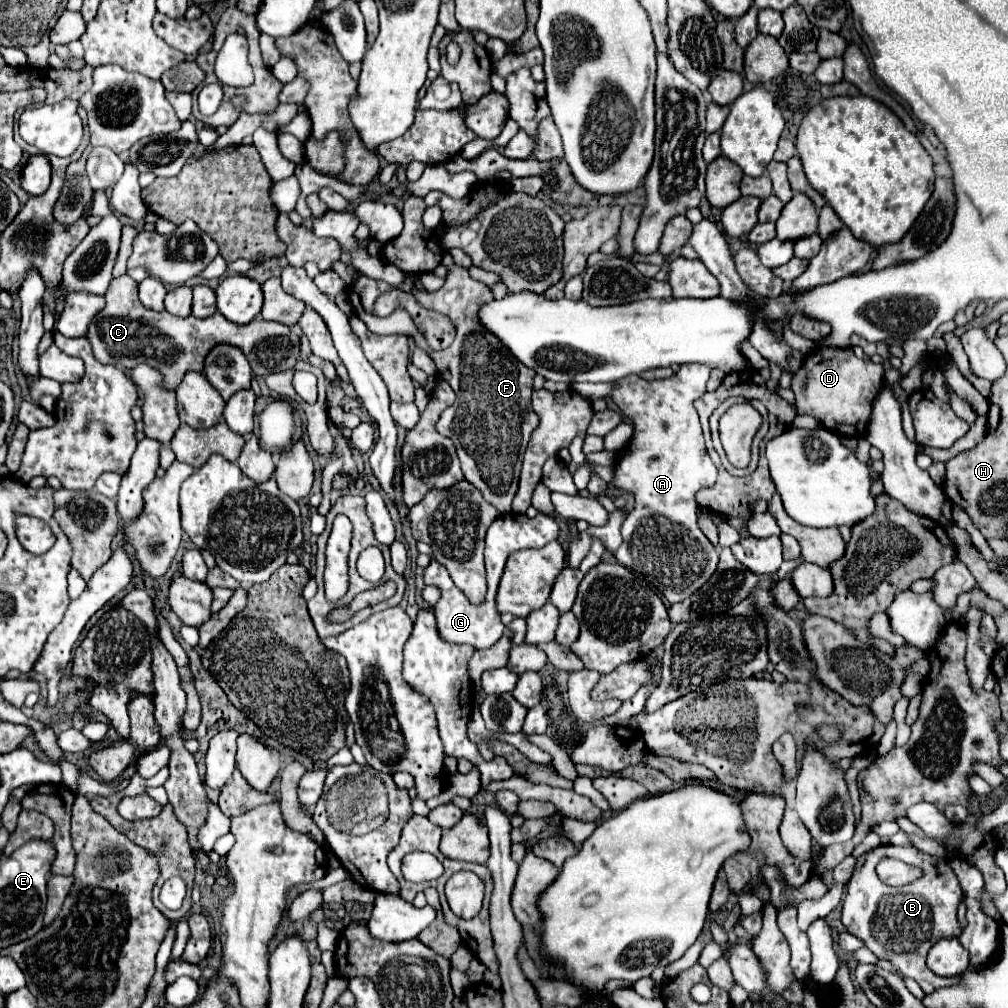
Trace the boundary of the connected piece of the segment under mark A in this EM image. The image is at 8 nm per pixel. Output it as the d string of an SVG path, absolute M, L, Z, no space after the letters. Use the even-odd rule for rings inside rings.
M682 364L676 374L664 380L644 380L630 374L618 382L588 384L574 382L572 390L586 400L612 398L626 418L632 420L634 436L624 454L614 464L612 486L620 492L634 494L634 510L622 524L622 546L616 560L634 572L644 574L666 596L670 604L694 594L716 570L718 554L698 528L698 504L694 494L716 484L716 466L704 448L702 428L694 400L706 392L712 368L704 364Z

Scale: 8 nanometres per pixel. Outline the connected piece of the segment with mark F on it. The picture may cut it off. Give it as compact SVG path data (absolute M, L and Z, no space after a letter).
M444 252L444 264L448 268L448 278L446 278L444 288L436 292L426 292L416 286L414 274L406 274L406 280L398 288L410 290L422 306L436 310L452 320L456 328L456 338L454 338L454 344L450 344L448 348L440 352L430 350L424 336L420 334L420 330L414 326L412 318L404 310L402 310L402 316L386 316L386 318L378 318L370 312L372 310L370 302L374 302L374 298L378 298L382 292L392 290L392 286L386 282L360 276L354 282L354 286L350 286L354 314L368 326L368 330L376 334L410 334L410 338L414 338L414 344L426 350L426 354L434 360L438 374L458 394L456 396L458 400L450 408L446 408L440 420L436 422L436 432L452 438L452 442L456 444L464 478L474 488L478 488L484 500L490 502L500 514L510 514L510 504L518 490L522 456L524 456L530 432L538 426L536 414L528 414L528 434L522 434L536 372L522 366L522 362L518 362L498 342L498 338L494 338L488 330L482 330L482 326L478 326L478 318L474 318L474 314L478 312L478 306L492 300L490 288L474 280L466 268L456 266L448 252Z

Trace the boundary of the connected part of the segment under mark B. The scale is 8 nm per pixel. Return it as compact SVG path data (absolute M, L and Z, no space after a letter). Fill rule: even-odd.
M878 846L856 860L842 904L842 924L850 934L860 938L866 948L872 948L872 952L878 952L880 958L886 958L894 968L898 968L902 976L916 980L924 994L934 994L940 988L950 988L960 982L960 976L936 976L926 966L926 956L938 940L960 938L962 926L956 912L962 896L962 888L946 860L922 854L914 846ZM884 858L898 858L906 864L920 866L922 876L906 886L886 886L876 874L876 864Z

